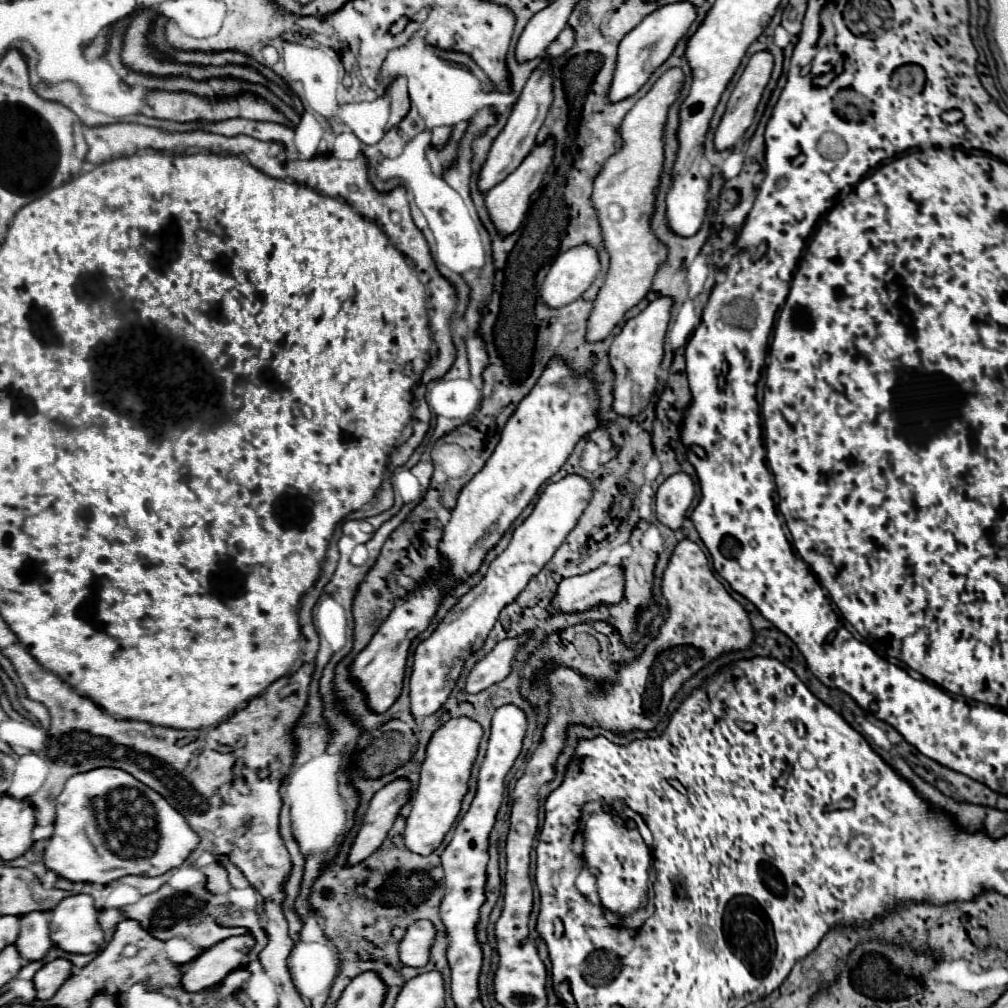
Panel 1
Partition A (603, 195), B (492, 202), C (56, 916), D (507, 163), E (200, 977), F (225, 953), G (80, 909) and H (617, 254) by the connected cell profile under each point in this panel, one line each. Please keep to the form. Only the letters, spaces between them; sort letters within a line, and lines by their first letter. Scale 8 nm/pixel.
A H
B
C G
D
E F

